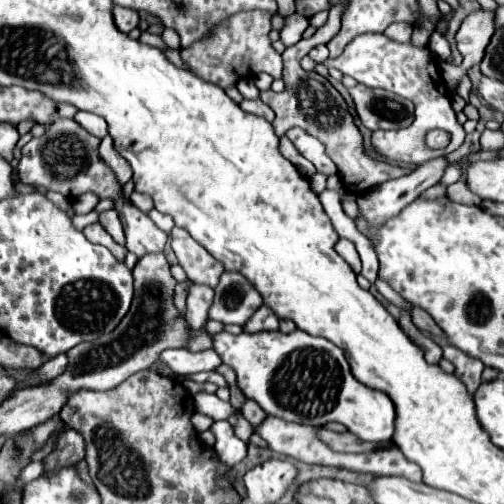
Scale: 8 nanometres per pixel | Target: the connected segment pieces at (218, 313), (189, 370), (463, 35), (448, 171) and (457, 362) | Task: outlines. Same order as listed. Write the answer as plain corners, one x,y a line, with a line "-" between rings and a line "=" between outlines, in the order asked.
223,272
215,288
215,302
209,310
209,318
223,324
245,326
261,304
261,294
241,274
=
169,348
159,354
155,364
149,368
151,372
161,372
163,366
167,366
173,374
185,376
185,374
195,374
203,370
215,370
221,364
221,358
217,356
215,350
203,350
203,352
191,352
185,348
=
477,10
463,20
455,38
467,70
481,64
481,58
485,58
485,46
489,46
493,32
493,12
=
457,162
457,164
453,164
453,166
447,166
447,168
445,168
445,174
441,176
441,182
443,182
445,186
449,186
449,184
457,182
459,176
461,176
461,162
=
449,344
443,346
443,358
447,358
455,366
455,376
467,386
471,394
481,386
481,372
485,366
477,358
471,358
459,348

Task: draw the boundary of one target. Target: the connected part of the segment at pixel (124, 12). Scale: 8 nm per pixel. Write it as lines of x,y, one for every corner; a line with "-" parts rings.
115,6
113,8
113,20
115,20
115,26
121,30
121,32
131,32
133,28
139,26
139,14
131,8
121,8
121,6

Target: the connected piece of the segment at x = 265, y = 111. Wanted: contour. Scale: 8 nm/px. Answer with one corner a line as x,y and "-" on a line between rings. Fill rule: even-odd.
259,98
257,100
243,100
241,104
239,104
245,112
251,112
251,114
257,114
257,116
263,116
265,120
269,120
269,122
273,122
273,110
265,104
265,102
261,102

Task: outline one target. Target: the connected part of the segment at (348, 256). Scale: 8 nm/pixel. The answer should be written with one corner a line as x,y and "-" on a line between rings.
339,240
337,244
335,244
335,250
337,250
337,254
353,268
353,272
361,272
361,260
357,258
357,250
355,250
355,246
353,246
353,242
349,242
349,240

